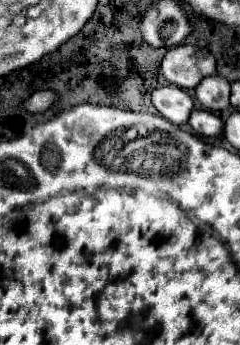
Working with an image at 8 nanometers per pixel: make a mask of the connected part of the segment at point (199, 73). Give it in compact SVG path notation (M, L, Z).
M180 44L166 52L162 60L162 74L178 88L196 88L202 78L216 74L216 60L206 48Z

